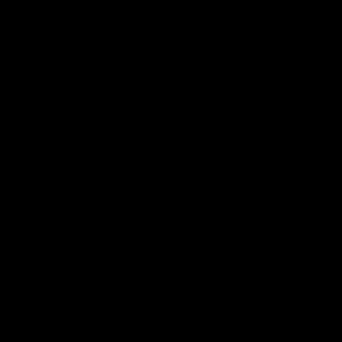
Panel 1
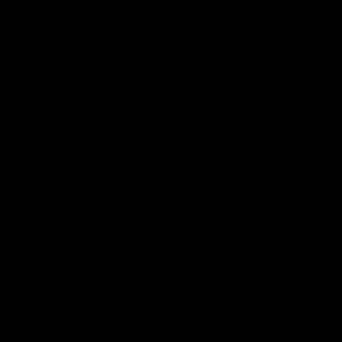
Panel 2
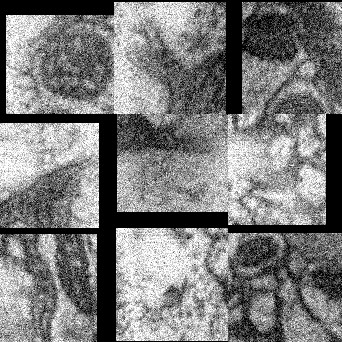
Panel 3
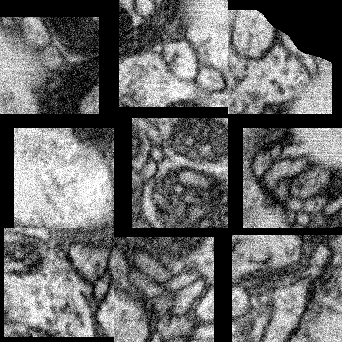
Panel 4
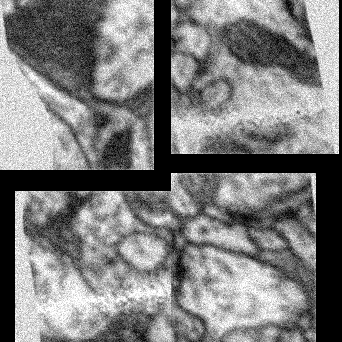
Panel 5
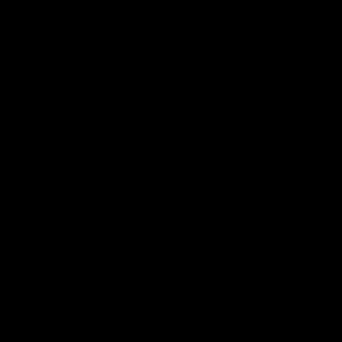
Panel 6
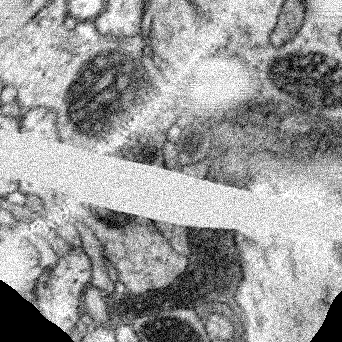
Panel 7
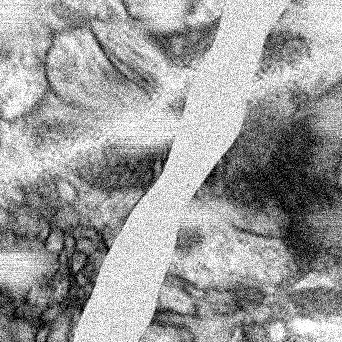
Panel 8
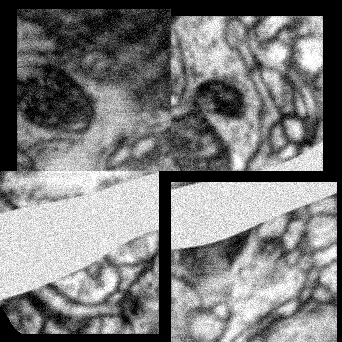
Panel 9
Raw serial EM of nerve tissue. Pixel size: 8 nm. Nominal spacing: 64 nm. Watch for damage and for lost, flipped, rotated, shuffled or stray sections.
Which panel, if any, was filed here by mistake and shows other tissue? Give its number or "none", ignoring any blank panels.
5

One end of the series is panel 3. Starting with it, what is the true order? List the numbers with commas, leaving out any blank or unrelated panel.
3, 4, 7, 9, 8

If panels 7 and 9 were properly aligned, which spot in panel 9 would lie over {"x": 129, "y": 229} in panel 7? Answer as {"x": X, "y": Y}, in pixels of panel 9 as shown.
{"x": 213, "y": 74}

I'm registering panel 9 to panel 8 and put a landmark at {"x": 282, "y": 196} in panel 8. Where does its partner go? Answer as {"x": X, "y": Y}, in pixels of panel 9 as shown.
{"x": 166, "y": 27}

